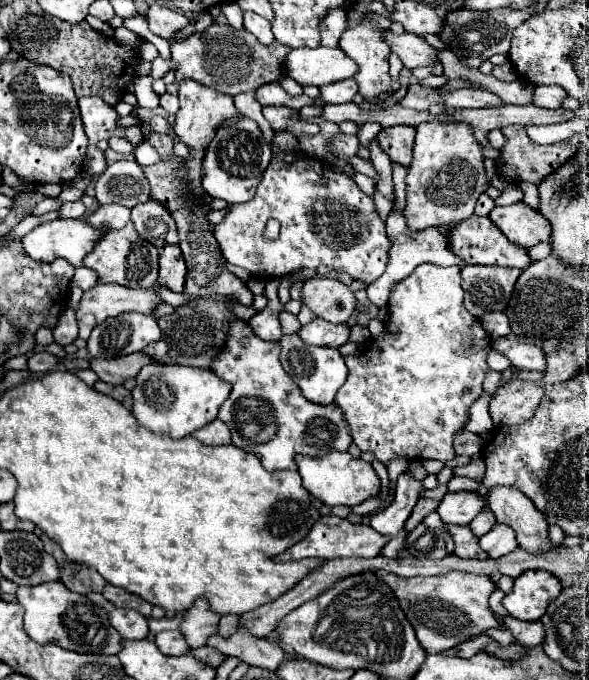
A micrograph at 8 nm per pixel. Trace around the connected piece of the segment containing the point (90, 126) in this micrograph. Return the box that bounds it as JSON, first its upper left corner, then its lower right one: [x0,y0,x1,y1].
[78,98,144,148]

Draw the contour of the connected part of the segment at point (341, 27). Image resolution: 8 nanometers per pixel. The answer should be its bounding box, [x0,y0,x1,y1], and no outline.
[320,8,346,46]

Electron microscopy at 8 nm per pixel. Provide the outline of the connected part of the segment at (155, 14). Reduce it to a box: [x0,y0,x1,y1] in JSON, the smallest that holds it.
[150,4,190,38]

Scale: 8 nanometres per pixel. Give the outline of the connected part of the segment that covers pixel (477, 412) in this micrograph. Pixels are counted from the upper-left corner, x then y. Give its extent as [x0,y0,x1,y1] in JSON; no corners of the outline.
[464,394,494,434]

